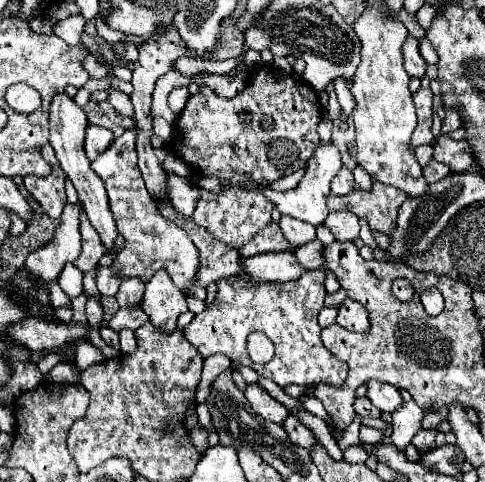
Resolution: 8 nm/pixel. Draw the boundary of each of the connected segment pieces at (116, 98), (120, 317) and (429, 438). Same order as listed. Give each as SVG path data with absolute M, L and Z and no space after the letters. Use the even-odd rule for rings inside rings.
M110 87L108 101L124 117L132 118L134 115L133 105L125 93Z
M136 307L136 309L120 309L114 317L112 317L112 321L108 321L108 327L112 329L112 331L122 331L122 329L132 329L132 331L136 331L142 323L146 323L148 321L148 317L144 315L144 311L140 309L140 307Z
M418 431L414 437L412 437L412 445L418 449L418 453L424 453L428 449L434 447L434 437L436 437L436 431Z

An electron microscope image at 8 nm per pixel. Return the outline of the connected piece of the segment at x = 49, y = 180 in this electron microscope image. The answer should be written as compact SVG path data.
M52 167L52 173L48 177L36 177L36 175L24 177L24 187L34 195L44 213L52 219L58 219L62 215L64 209L62 205L66 203L64 179L66 175L60 167Z

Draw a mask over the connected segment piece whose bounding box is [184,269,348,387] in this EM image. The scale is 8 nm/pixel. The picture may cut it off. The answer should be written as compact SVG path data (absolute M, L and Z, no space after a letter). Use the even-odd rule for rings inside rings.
M316 269L316 271L306 271L302 273L296 281L290 283L260 283L260 285L248 285L242 279L220 279L216 281L218 285L218 293L214 299L214 305L206 307L202 313L198 313L192 323L184 329L184 337L196 347L196 351L200 353L200 357L208 357L214 353L222 353L226 357L230 357L232 365L240 367L240 365L248 365L252 367L258 375L262 377L270 377L274 379L280 387L288 387L292 383L296 385L308 385L314 387L318 383L332 383L332 385L340 385L346 375L348 375L348 365L344 365L342 361L338 361L332 353L328 353L328 349L324 349L322 339L320 339L320 325L318 325L318 313L324 307L324 297L326 297L326 289L324 289L324 279L326 279L326 271L324 269ZM252 331L262 331L266 337L270 337L270 341L276 347L276 355L272 361L258 365L248 357L246 351L246 337Z

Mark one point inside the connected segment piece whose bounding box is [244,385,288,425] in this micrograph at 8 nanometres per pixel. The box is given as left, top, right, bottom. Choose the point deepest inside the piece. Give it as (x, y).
(268, 408)

